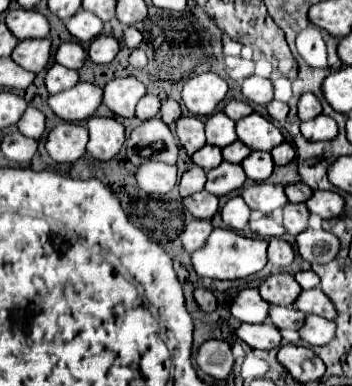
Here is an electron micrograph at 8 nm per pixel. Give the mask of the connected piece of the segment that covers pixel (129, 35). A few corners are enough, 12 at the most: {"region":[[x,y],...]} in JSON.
{"region":[[137,27],[125,29],[123,41],[129,49],[141,43],[143,35]]}

